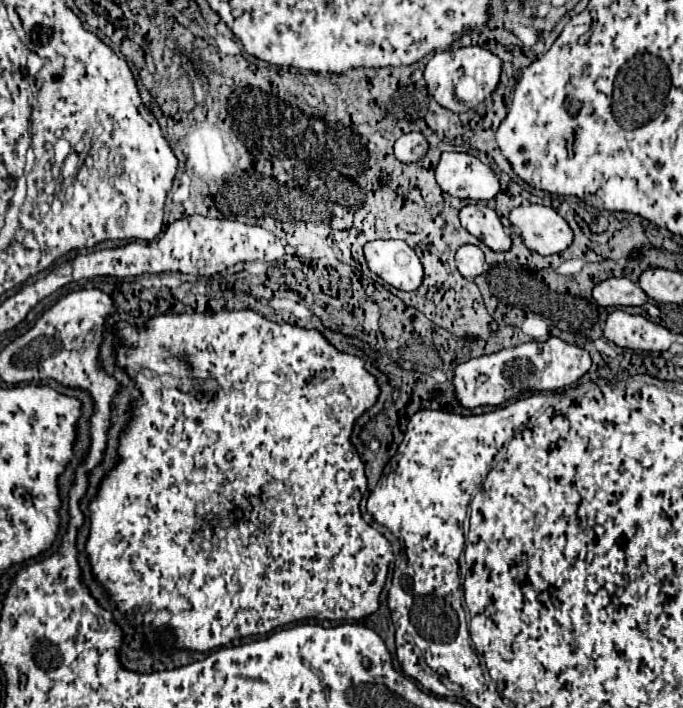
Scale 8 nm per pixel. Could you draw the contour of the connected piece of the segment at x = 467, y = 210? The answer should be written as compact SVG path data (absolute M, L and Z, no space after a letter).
M487 204L465 206L461 210L459 218L461 218L463 228L467 232L471 232L475 238L479 238L493 252L509 252L511 250L511 246L513 246L511 234L507 234L497 212L491 210Z

